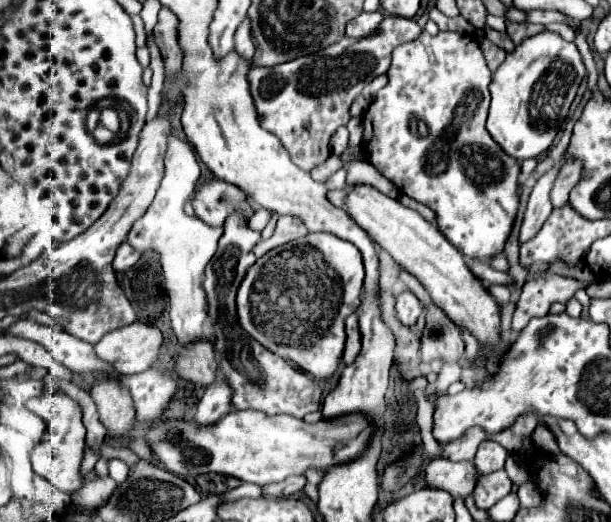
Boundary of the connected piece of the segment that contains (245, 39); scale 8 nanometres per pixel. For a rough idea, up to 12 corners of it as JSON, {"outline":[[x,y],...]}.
{"outline":[[249,16],[235,30],[235,50],[249,58],[255,52],[251,42]]}

